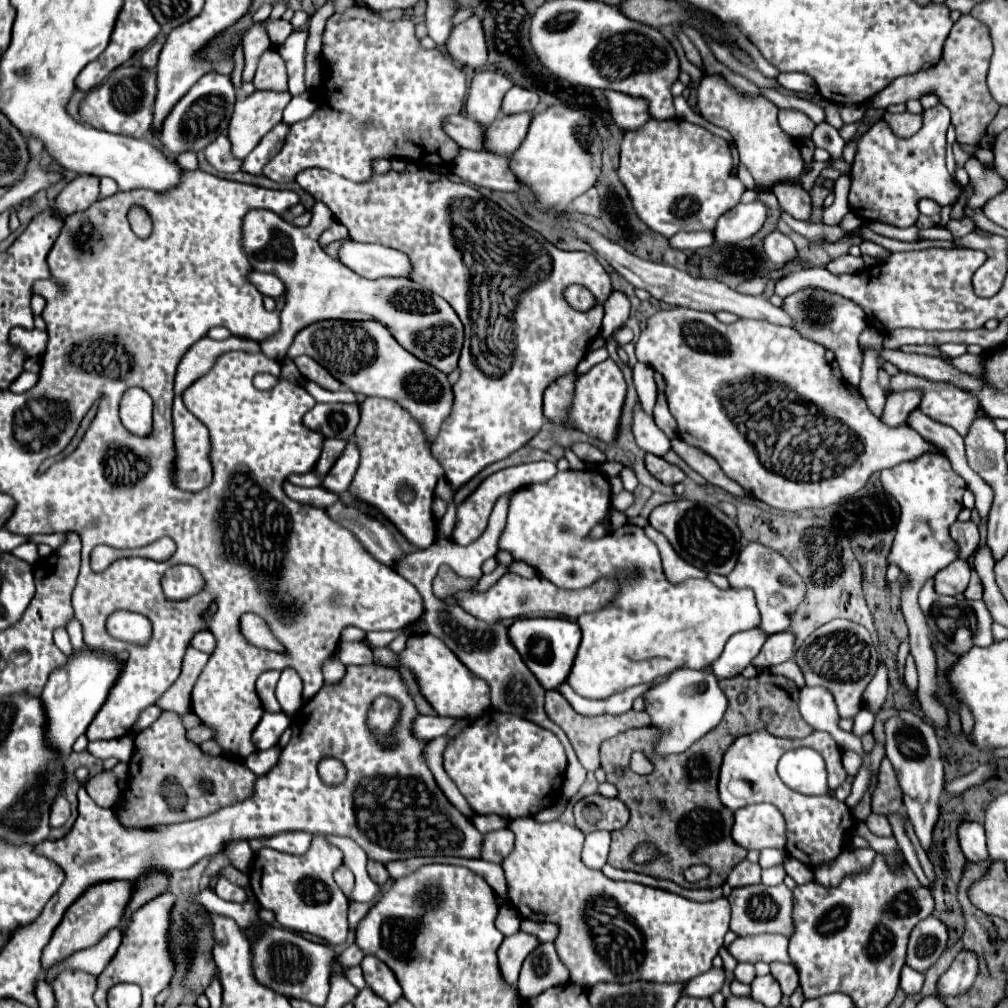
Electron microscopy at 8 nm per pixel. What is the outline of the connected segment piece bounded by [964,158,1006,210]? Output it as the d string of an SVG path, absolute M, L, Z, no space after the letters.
M968 158L964 170L968 172L970 182L974 184L974 194L968 200L970 210L982 208L990 198L1006 188L1006 182L994 172L994 168L984 168L976 158Z

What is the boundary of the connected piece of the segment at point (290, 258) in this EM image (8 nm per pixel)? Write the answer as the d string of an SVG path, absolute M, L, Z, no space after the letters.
M316 202L316 206L312 208L312 222L304 228L294 226L290 222L286 222L282 216L278 216L272 210L252 210L244 216L242 222L242 248L250 260L250 264L254 266L254 270L258 272L272 272L276 274L284 284L286 284L286 306L282 310L282 328L278 332L278 336L264 340L260 344L262 352L272 358L272 360L282 360L288 352L288 348L292 346L296 334L304 328L308 328L314 322L320 320L330 320L330 318L338 318L338 320L346 320L347 322L376 320L380 324L384 324L386 328L390 328L390 334L398 340L398 344L402 344L410 354L418 356L420 360L426 360L428 364L434 364L438 370L450 374L456 366L458 366L458 358L460 358L460 350L462 350L462 338L464 338L464 330L462 330L462 322L456 316L456 312L452 310L452 306L436 296L434 292L426 290L424 286L416 284L414 280L408 278L378 278L378 280L368 280L358 276L356 272L352 272L350 268L346 268L340 260L330 258L320 246L318 246L318 236L334 222L332 212L322 204Z

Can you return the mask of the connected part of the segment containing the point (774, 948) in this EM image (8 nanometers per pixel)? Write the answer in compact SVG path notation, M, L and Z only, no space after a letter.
M760 934L754 938L736 938L730 946L728 952L736 958L736 962L746 962L746 960L760 960L760 962L778 962L789 963L794 966L788 956L788 940L784 936L772 936L772 934Z

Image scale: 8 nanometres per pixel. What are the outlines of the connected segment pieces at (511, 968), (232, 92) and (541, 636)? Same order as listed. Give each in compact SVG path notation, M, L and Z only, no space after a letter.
M518 932L512 936L506 936L504 942L498 948L498 966L502 980L508 986L518 986L518 974L524 958L538 946L538 940L530 934Z
M208 72L208 74L202 76L202 78L188 90L188 94L172 108L168 120L164 120L162 132L160 132L162 144L164 144L174 156L178 156L178 154L184 152L184 150L190 150L190 152L204 150L218 134L226 132L228 122L230 122L232 112L234 112L234 104L236 104L236 88L234 88L234 84L232 84L232 78L226 76L226 74Z
M528 618L528 620L516 620L510 626L510 642L522 656L524 664L530 668L530 672L538 678L542 688L556 690L566 680L574 666L574 658L580 646L580 626L576 622L570 622L566 618Z

